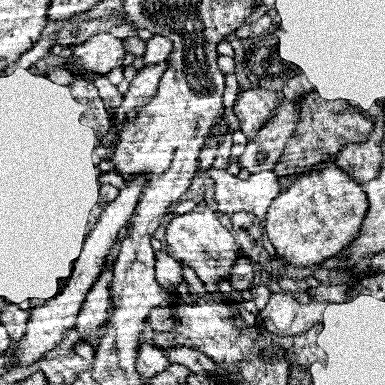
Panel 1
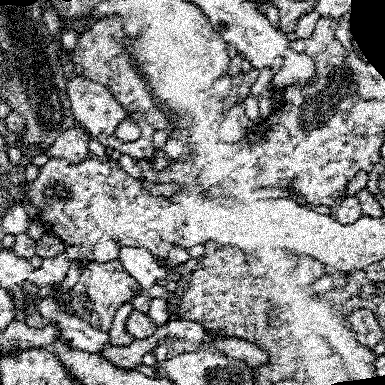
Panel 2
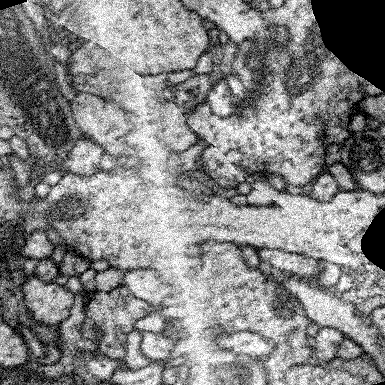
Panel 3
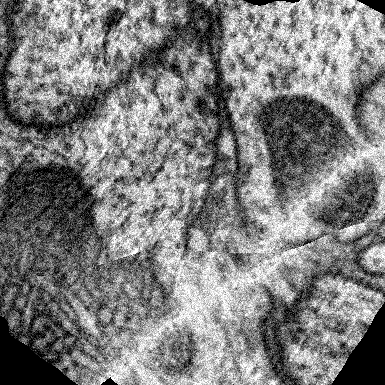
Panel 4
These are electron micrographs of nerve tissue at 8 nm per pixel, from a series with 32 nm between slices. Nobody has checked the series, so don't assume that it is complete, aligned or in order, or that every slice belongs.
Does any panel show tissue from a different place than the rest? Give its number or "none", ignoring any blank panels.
4

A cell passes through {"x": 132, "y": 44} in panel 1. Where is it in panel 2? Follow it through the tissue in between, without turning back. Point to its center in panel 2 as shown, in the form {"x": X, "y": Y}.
{"x": 24, "y": 247}

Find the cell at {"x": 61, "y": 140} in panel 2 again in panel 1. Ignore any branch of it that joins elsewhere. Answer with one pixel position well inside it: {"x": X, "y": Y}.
{"x": 252, "y": 107}

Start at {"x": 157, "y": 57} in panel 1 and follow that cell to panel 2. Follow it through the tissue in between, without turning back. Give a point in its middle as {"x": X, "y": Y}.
{"x": 15, "y": 221}

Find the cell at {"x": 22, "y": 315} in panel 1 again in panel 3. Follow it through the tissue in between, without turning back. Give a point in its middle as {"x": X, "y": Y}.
{"x": 325, "y": 348}

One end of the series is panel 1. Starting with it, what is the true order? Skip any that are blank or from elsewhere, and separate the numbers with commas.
1, 3, 2

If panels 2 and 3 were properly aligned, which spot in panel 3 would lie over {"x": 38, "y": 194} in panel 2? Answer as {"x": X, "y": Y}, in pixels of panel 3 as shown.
{"x": 54, "y": 213}

